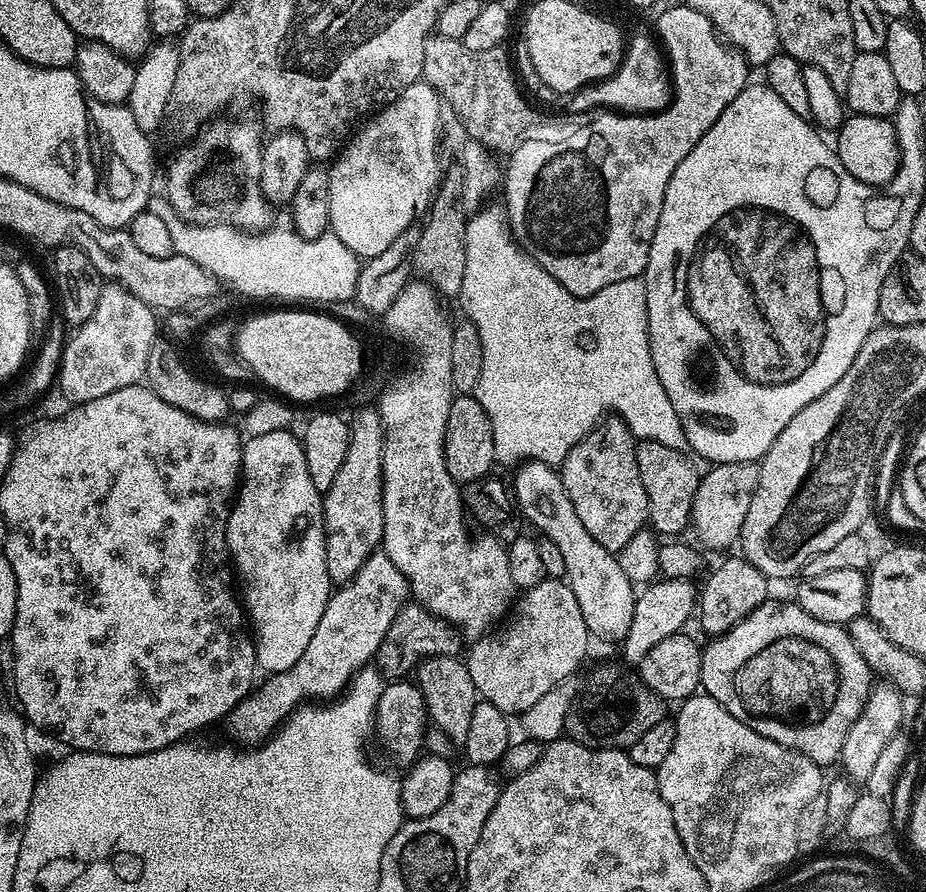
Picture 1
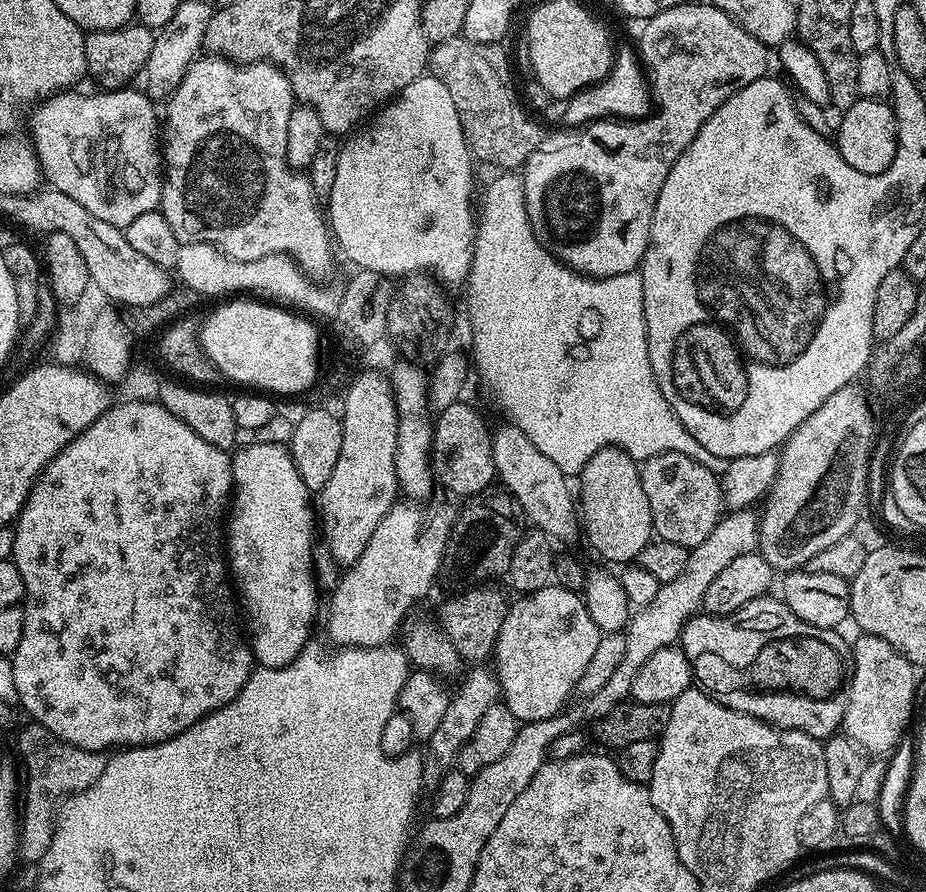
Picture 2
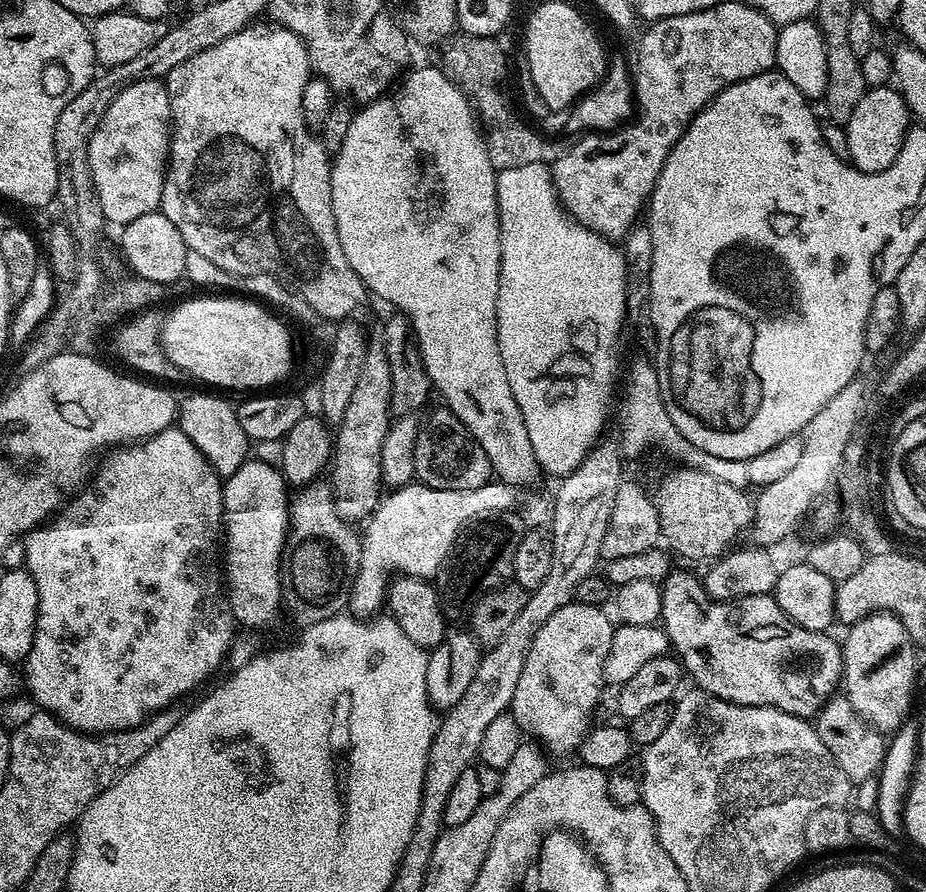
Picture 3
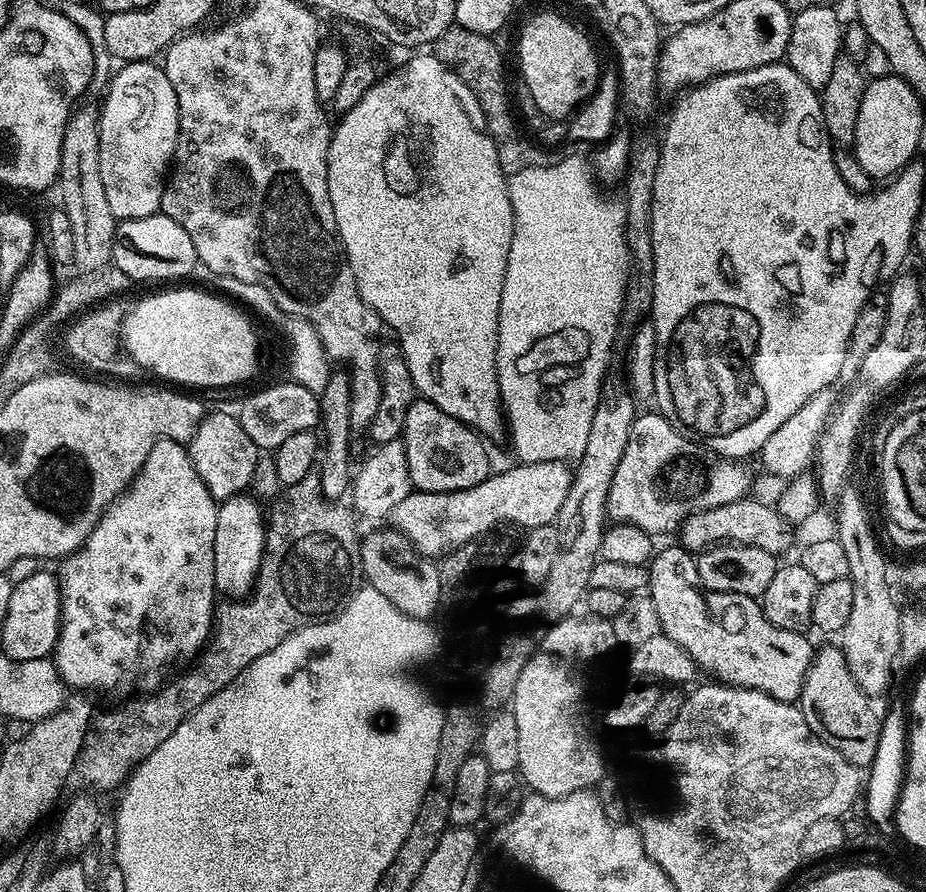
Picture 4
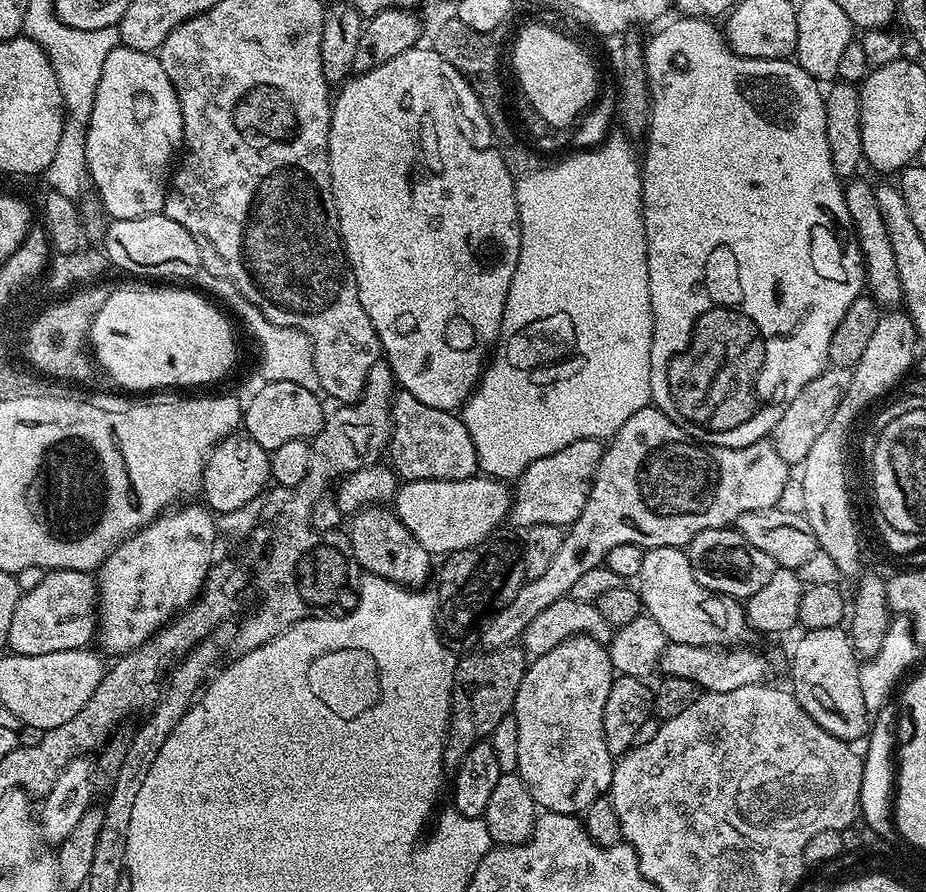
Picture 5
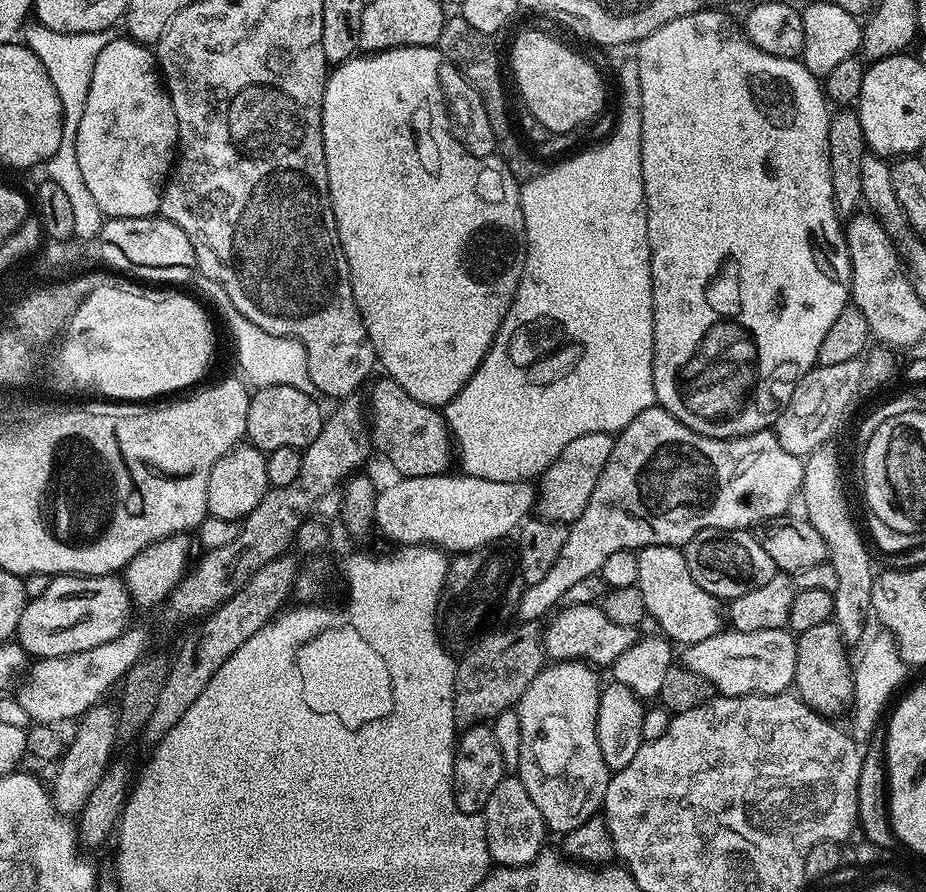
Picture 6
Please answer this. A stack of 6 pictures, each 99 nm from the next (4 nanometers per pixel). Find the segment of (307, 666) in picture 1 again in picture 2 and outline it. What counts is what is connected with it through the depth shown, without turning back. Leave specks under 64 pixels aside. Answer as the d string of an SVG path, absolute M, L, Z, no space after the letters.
M396 502L392 509L378 522L378 530L366 542L362 558L354 562L336 584L332 605L328 608L328 636L333 645L345 648L379 648L387 645L392 635L401 631L404 617L413 611L412 603L420 600L432 588L436 575L441 575L449 547L448 535L452 532L452 512L446 505L437 508L423 508L420 502Z

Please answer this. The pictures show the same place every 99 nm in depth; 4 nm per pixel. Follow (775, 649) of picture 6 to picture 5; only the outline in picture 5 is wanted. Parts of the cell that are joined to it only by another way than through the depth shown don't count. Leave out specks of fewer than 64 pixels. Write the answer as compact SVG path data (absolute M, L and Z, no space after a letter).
M669 643L660 659L659 671L664 676L690 678L704 692L725 692L738 690L738 686L754 686L765 683L768 677L768 660L760 652L745 646L690 646Z

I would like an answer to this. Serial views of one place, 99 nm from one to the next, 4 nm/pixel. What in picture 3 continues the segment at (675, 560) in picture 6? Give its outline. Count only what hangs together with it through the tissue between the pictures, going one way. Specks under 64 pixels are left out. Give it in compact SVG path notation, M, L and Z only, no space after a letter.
M672 570L665 577L660 589L662 594L662 610L660 611L660 620L664 633L668 635L668 642L671 651L678 657L683 671L692 675L692 680L697 689L701 692L708 692L711 696L722 698L731 704L741 704L742 706L766 706L767 708L777 708L786 714L794 714L805 718L815 717L820 711L823 704L837 691L838 685L841 683L843 672L843 654L841 645L833 639L828 632L815 632L814 630L806 630L802 626L798 626L790 618L786 618L786 614L782 614L782 610L778 606L775 595L766 596L747 596L741 600L711 600L706 594L704 585L699 575L695 576L692 572L678 572Z

